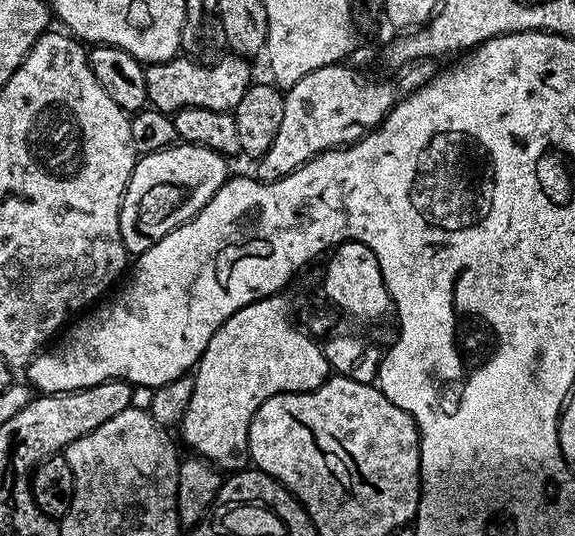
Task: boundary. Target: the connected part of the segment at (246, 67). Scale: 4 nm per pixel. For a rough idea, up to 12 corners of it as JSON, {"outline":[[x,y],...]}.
{"outline":[[233,53],[205,66],[179,56],[146,66],[153,109],[232,112],[252,85]]}

